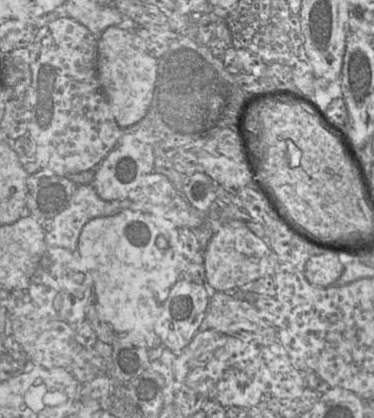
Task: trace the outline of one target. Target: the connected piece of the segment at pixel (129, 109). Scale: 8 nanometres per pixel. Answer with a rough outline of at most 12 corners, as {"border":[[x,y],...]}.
{"border":[[134,28],[97,38],[97,78],[115,122],[147,113],[157,60]]}

